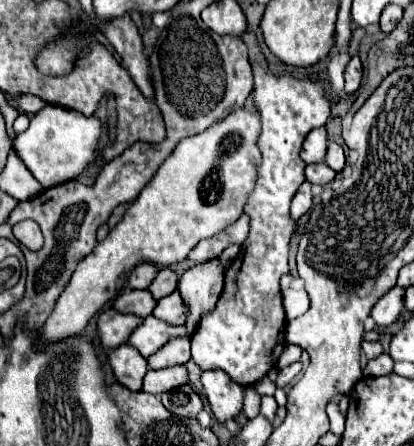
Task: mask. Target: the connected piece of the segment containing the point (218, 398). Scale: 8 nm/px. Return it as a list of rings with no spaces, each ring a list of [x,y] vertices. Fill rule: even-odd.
[[[220,370],[202,372],[202,386],[208,398],[210,410],[220,424],[226,424],[228,420],[240,414],[244,390],[242,386],[232,384],[232,380],[224,372]]]

